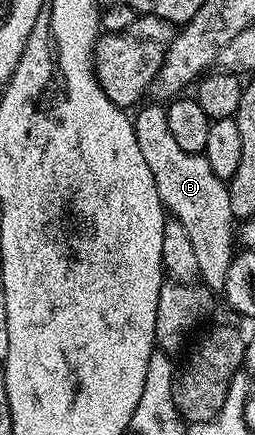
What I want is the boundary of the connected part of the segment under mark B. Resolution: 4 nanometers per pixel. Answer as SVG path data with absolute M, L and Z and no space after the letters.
M162 103L160 105L145 105L139 113L134 113L133 123L137 134L137 146L141 146L141 154L153 174L163 207L170 215L171 212L175 215L174 219L187 232L189 242L192 243L193 254L197 256L200 273L206 274L206 272L213 271L214 268L217 270L216 273L226 272L233 255L233 247L231 248L231 240L233 244L233 228L231 232L233 217L227 193L228 185L221 178L217 178L217 174L213 174L206 155L198 152L186 152L181 150L181 146L177 146L177 142L173 142L173 134L169 134L169 122Z

